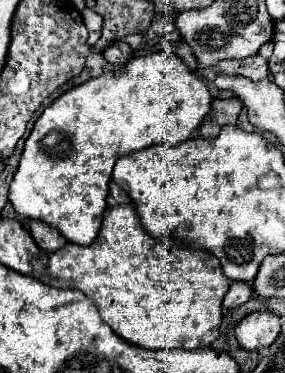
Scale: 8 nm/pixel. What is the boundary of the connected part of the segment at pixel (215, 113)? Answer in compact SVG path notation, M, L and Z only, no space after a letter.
M238 97L214 99L212 101L212 111L200 127L200 137L214 139L214 137L218 137L218 133L224 125L236 125L240 109L242 109L242 101Z

